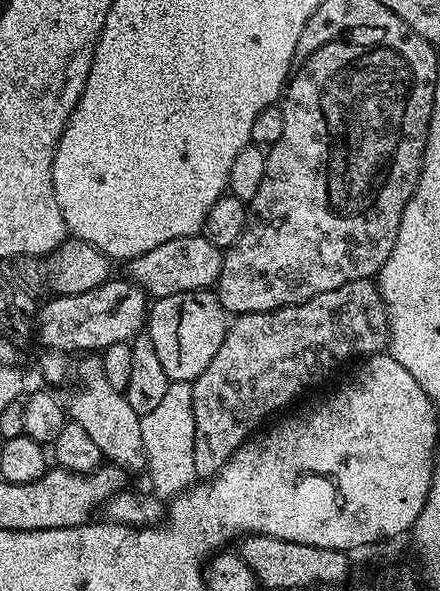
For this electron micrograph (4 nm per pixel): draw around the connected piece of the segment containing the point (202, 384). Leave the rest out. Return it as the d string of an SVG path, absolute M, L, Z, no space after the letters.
M373 279L343 283L343 287L335 287L335 291L323 291L323 295L315 295L310 301L288 305L270 313L234 316L228 322L223 344L219 346L219 351L215 351L215 359L207 363L207 371L203 371L203 375L191 382L195 421L194 467L197 477L208 479L216 475L242 443L249 440L274 415L285 411L280 409L287 408L300 393L307 392L340 361L349 361L352 357L365 359L382 352L388 340L389 320L381 292L377 290L376 280Z

